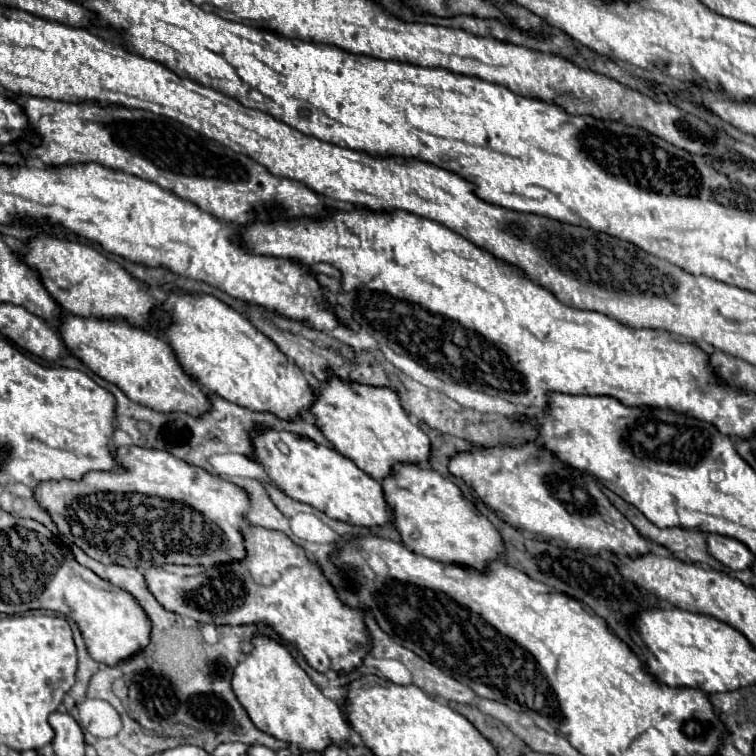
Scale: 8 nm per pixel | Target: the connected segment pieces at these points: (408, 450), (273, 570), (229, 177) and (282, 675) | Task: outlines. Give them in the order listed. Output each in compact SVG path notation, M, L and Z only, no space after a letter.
M331 379L317 391L317 401L311 407L311 413L331 445L375 481L391 477L397 463L417 465L431 457L431 441L427 433L409 421L397 393L391 389Z
M257 525L243 527L247 557L237 563L219 565L219 567L187 567L187 565L159 565L151 567L145 573L147 587L155 595L155 599L167 609L183 617L191 617L199 623L215 623L215 625L249 625L255 621L265 621L275 627L275 631L289 643L293 643L307 663L325 673L327 669L335 673L349 673L361 667L365 657L371 651L371 639L367 625L363 621L363 611L355 607L347 607L329 579L323 575L321 567L307 557L303 547L295 545L285 533L259 529Z
M13 95L13 99L27 115L31 133L39 137L37 145L33 141L15 143L25 159L39 157L45 165L99 163L115 171L131 173L157 183L165 191L233 225L249 223L253 207L265 205L283 207L289 217L315 217L325 213L325 203L315 191L297 181L271 175L251 157L235 153L173 119L121 105L103 107L95 101L67 103L31 95Z
M267 635L251 637L251 653L233 671L233 691L257 729L299 745L305 751L323 751L327 745L347 745L349 727L339 707L323 697L311 677L299 667L289 649Z

